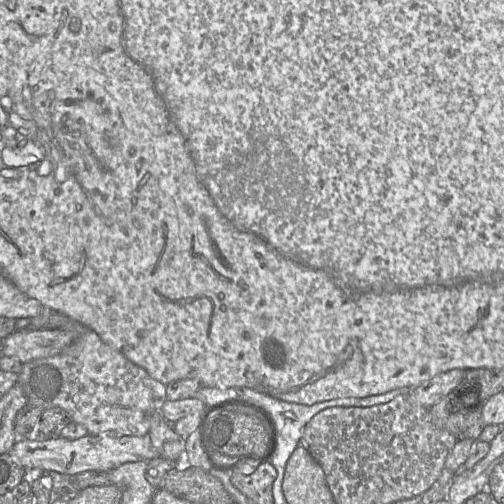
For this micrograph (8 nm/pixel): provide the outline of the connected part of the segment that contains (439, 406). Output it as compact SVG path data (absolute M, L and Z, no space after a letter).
M463 383L430 408L430 419L439 429L452 433L458 440L478 440L484 428L481 386Z

